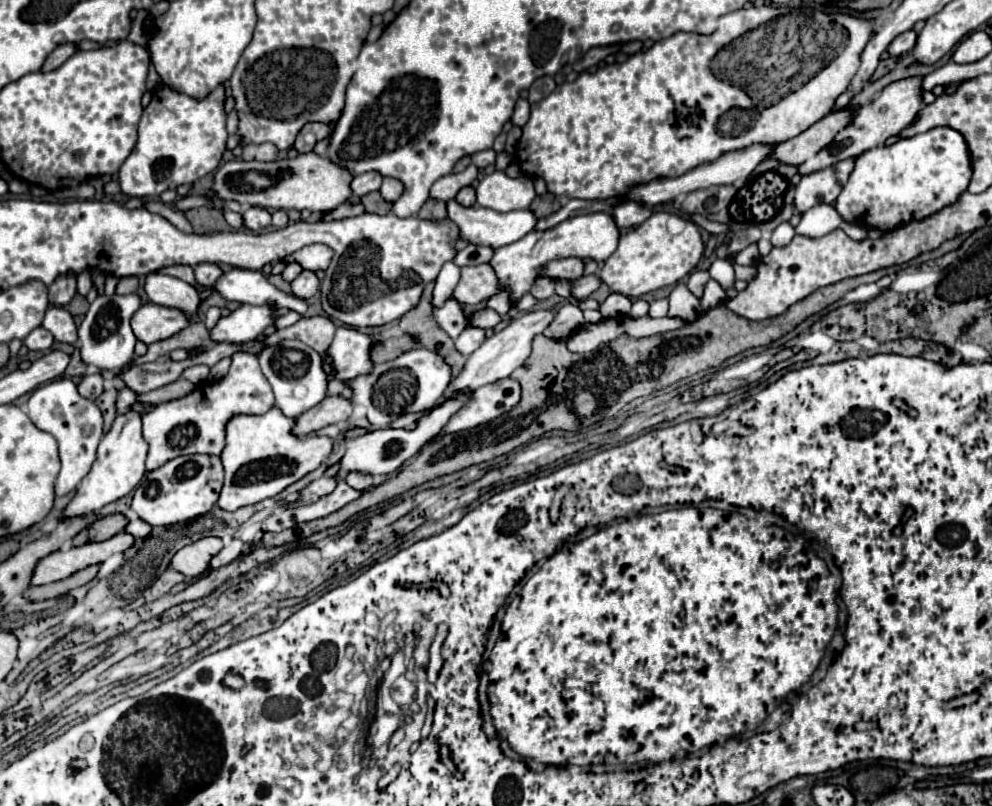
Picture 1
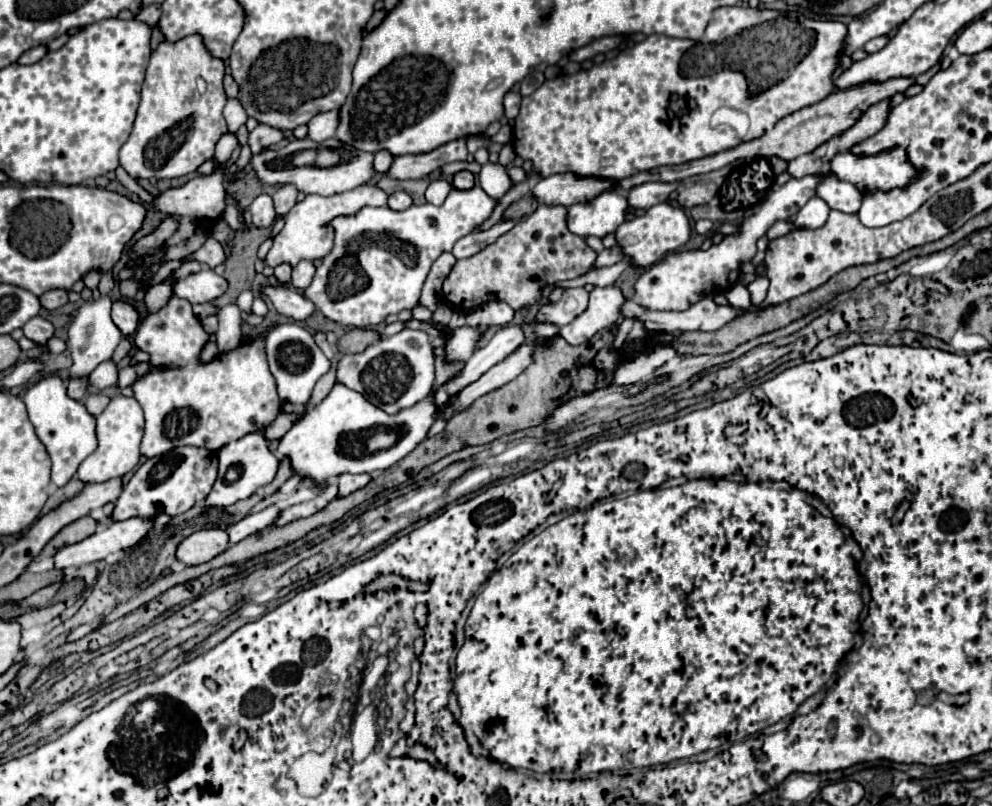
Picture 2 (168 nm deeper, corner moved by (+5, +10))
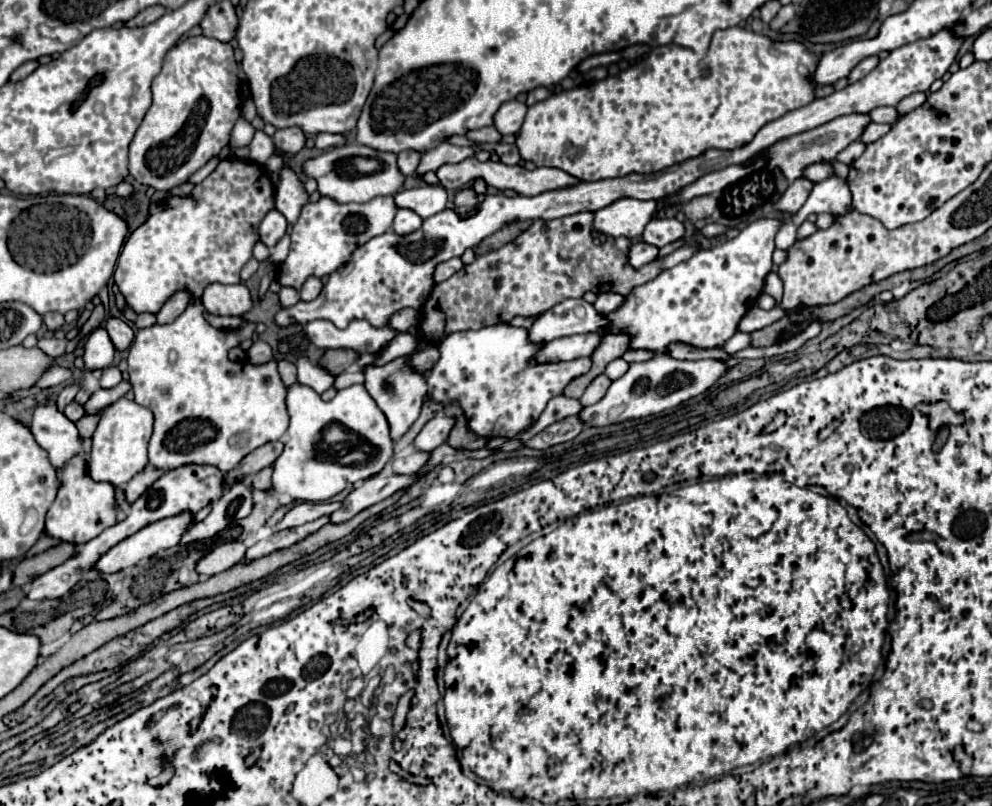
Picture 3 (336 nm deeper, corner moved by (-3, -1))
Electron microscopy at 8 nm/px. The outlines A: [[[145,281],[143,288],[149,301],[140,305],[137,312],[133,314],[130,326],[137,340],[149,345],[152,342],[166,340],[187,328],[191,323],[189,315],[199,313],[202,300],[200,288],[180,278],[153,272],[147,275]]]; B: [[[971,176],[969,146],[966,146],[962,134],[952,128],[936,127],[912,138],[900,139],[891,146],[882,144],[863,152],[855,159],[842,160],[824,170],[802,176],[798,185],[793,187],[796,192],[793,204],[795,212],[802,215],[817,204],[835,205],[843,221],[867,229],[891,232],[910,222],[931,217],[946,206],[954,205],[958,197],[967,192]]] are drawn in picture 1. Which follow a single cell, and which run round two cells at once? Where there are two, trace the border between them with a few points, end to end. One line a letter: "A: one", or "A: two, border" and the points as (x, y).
A: two, border (148, 302), (175, 307), (188, 315)
B: two, border (855, 159), (845, 184), (837, 195), (835, 204)

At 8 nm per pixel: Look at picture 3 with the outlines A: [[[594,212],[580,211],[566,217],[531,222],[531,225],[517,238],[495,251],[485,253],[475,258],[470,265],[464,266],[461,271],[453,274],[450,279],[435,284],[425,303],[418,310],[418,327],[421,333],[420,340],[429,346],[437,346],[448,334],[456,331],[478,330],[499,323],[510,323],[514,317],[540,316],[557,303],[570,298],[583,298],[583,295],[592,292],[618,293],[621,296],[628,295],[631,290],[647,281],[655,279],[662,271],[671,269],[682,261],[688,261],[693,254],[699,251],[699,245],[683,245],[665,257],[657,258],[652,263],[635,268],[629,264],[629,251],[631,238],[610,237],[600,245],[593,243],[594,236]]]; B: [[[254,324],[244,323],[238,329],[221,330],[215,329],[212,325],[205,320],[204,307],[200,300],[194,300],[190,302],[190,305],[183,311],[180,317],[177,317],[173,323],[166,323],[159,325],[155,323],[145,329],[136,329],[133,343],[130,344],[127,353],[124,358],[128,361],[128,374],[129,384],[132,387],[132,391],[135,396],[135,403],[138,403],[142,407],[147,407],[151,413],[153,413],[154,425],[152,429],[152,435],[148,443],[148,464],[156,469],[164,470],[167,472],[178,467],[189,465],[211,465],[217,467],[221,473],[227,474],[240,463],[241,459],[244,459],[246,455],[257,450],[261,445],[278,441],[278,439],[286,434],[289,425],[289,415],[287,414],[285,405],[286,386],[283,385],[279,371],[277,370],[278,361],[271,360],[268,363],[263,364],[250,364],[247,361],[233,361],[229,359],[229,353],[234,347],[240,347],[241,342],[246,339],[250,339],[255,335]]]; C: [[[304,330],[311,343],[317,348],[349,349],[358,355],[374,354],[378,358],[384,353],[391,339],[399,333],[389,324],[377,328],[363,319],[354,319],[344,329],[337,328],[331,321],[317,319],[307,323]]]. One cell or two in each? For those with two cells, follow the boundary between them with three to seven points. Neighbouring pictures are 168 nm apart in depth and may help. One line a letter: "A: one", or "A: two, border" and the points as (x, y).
A: one
B: one
C: one

